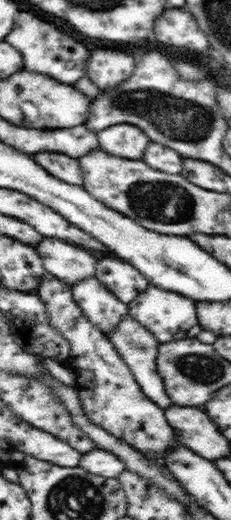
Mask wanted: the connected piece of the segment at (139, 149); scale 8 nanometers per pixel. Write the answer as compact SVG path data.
M135 125L110 127L110 131L102 130L97 136L100 139L100 149L126 159L142 159L150 143L150 138L146 137Z

